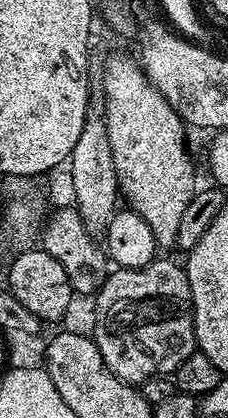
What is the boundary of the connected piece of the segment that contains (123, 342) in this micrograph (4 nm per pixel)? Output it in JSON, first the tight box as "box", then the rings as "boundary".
{"box":[92,257,196,385],"boundary":[[[156,257],[143,267],[124,267],[107,274],[96,292],[92,338],[104,357],[104,365],[125,383],[140,385],[157,375],[173,376],[174,370],[196,349],[194,310],[188,277],[181,266],[170,259]]]}

